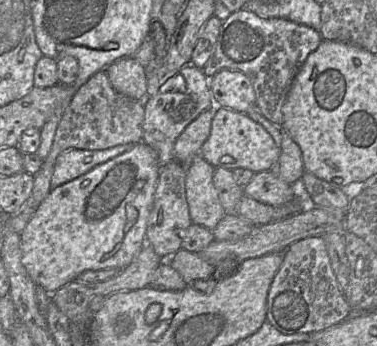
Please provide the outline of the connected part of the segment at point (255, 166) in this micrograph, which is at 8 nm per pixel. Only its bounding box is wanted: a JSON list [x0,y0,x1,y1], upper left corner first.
[200,107,281,173]

